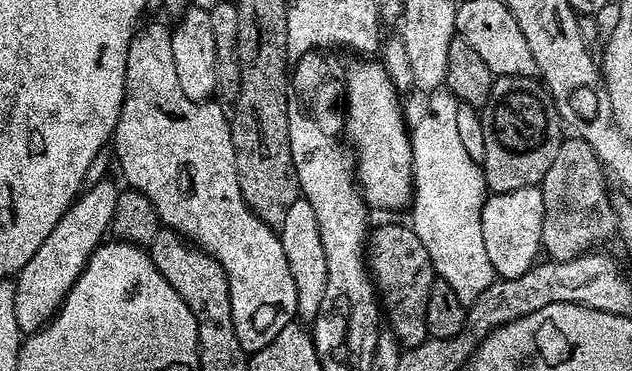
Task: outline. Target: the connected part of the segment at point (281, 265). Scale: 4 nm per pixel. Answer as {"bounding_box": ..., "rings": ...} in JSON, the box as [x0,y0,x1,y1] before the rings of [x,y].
{"bounding_box":[111,22,297,355],"rings":[[[147,22],[138,25],[137,29],[134,30],[133,39],[127,48],[125,99],[121,105],[121,115],[117,121],[117,126],[113,130],[111,150],[117,153],[117,162],[121,165],[121,174],[129,181],[126,183],[132,189],[143,192],[143,196],[147,196],[147,200],[151,200],[151,204],[155,204],[157,215],[161,218],[162,227],[173,230],[180,234],[182,238],[189,239],[192,245],[210,254],[223,268],[223,272],[227,276],[229,295],[231,296],[231,320],[235,328],[235,336],[239,336],[239,344],[245,349],[246,355],[251,355],[257,350],[267,348],[267,344],[271,344],[271,340],[275,340],[275,336],[279,336],[279,332],[283,332],[283,328],[287,328],[287,324],[297,318],[295,280],[291,280],[291,268],[287,265],[287,256],[283,252],[280,233],[274,227],[268,226],[263,220],[259,220],[259,216],[255,216],[255,212],[250,210],[249,205],[243,200],[243,192],[239,192],[239,176],[235,168],[235,144],[229,127],[231,118],[226,107],[224,110],[220,106],[222,103],[217,100],[196,102],[195,100],[187,100],[187,96],[183,96],[183,88],[179,88],[179,76],[175,76],[175,56],[171,54],[173,31],[168,25],[165,27],[161,22]]]}

